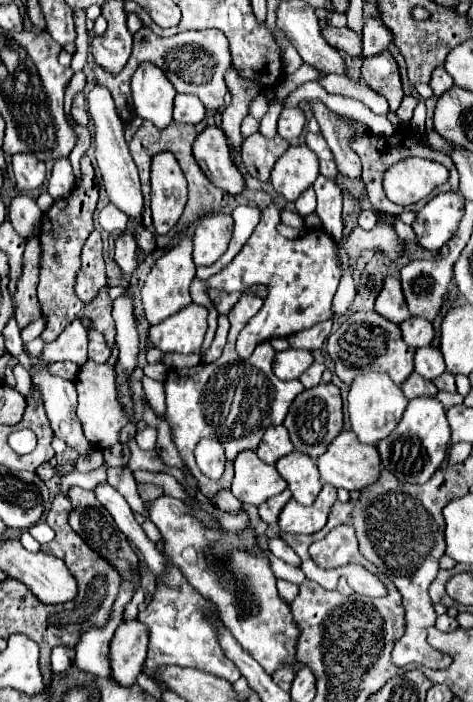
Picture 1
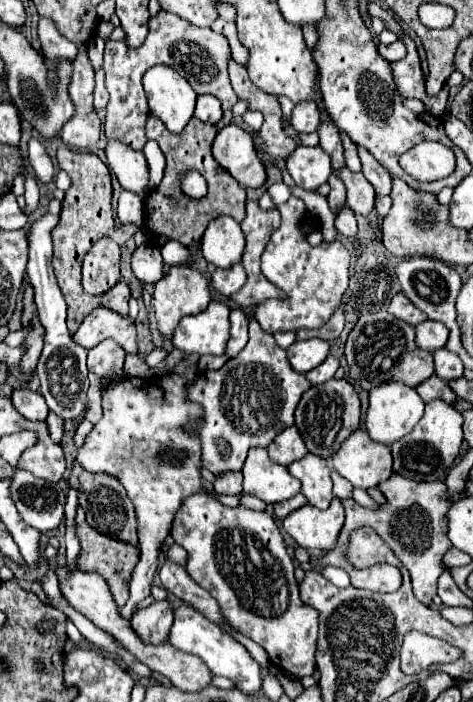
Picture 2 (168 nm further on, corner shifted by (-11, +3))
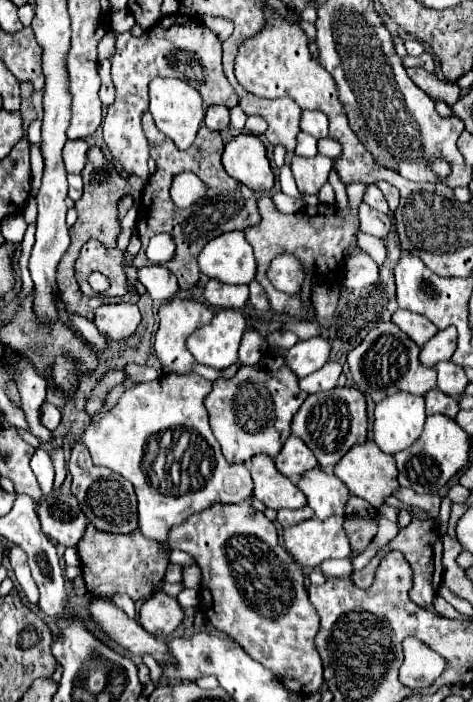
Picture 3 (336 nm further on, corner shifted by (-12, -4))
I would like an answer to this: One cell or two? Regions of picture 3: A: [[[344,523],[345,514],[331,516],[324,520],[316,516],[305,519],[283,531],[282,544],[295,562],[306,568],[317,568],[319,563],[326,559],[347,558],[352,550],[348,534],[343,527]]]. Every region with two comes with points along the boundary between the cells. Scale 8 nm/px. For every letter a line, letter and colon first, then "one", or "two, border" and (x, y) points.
A: one

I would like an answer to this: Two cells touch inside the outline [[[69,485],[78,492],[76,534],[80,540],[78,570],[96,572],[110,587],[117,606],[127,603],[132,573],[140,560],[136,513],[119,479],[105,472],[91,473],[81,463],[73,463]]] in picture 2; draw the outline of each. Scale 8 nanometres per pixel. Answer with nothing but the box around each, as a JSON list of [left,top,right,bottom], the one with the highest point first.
[[68,462,138,545],[76,507,140,607]]

